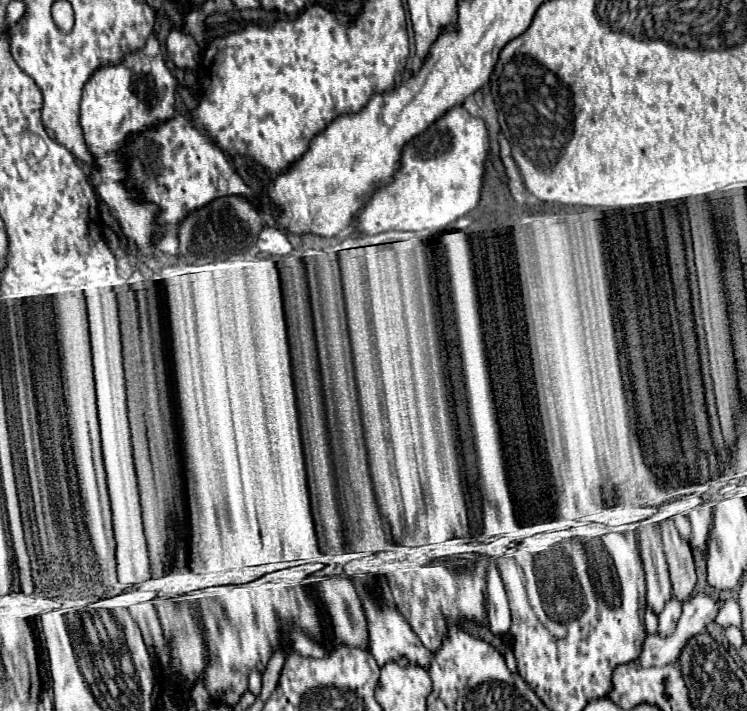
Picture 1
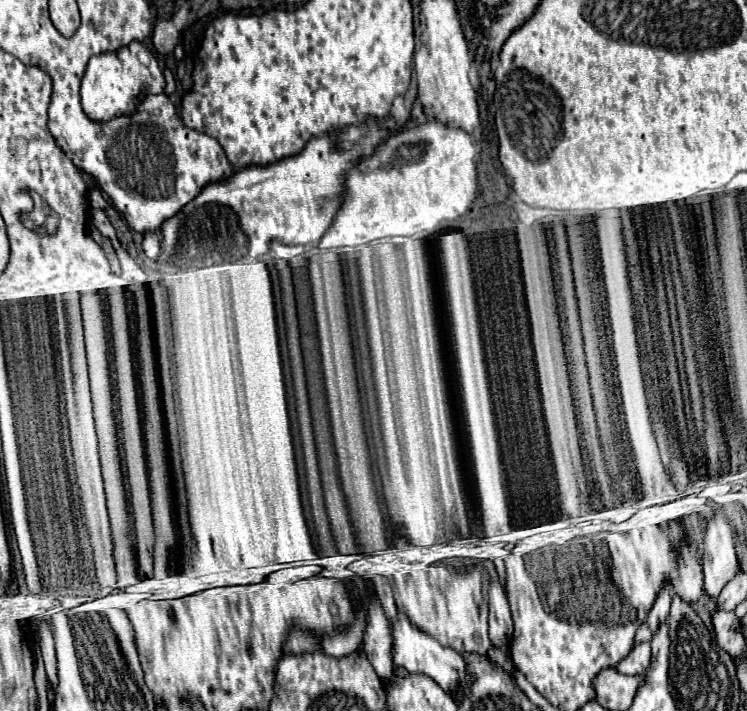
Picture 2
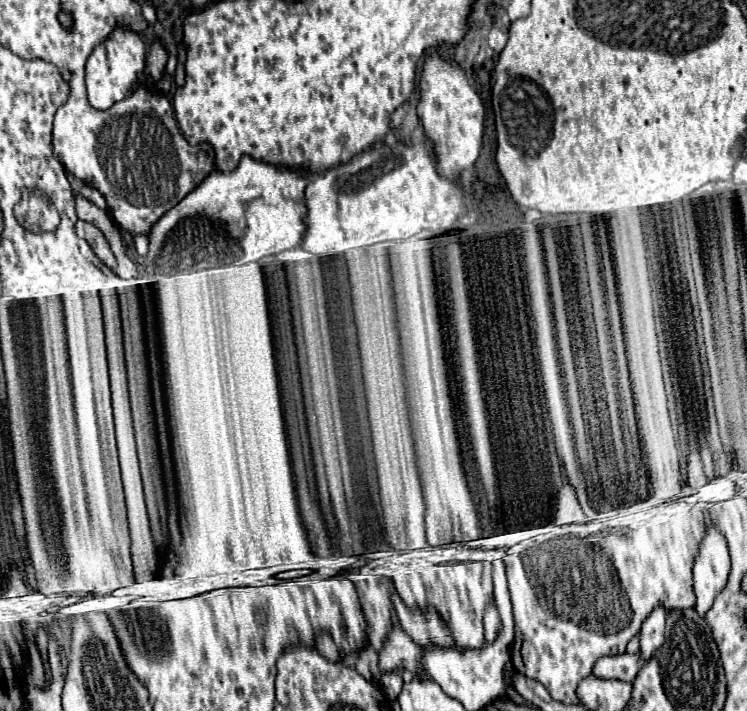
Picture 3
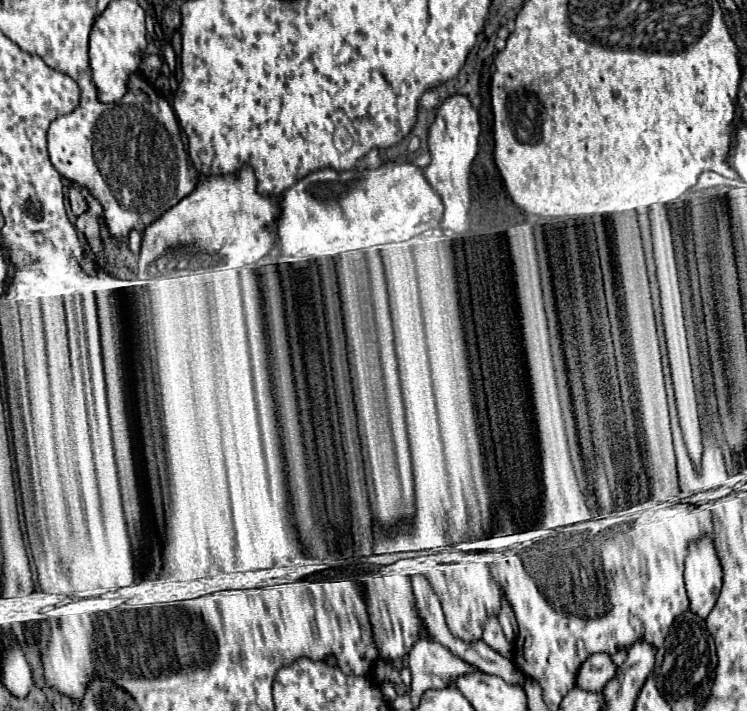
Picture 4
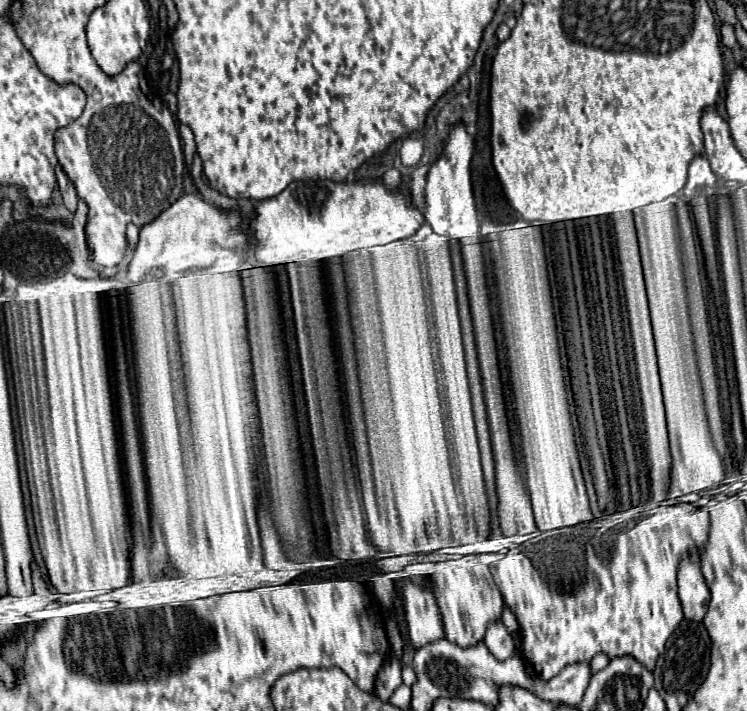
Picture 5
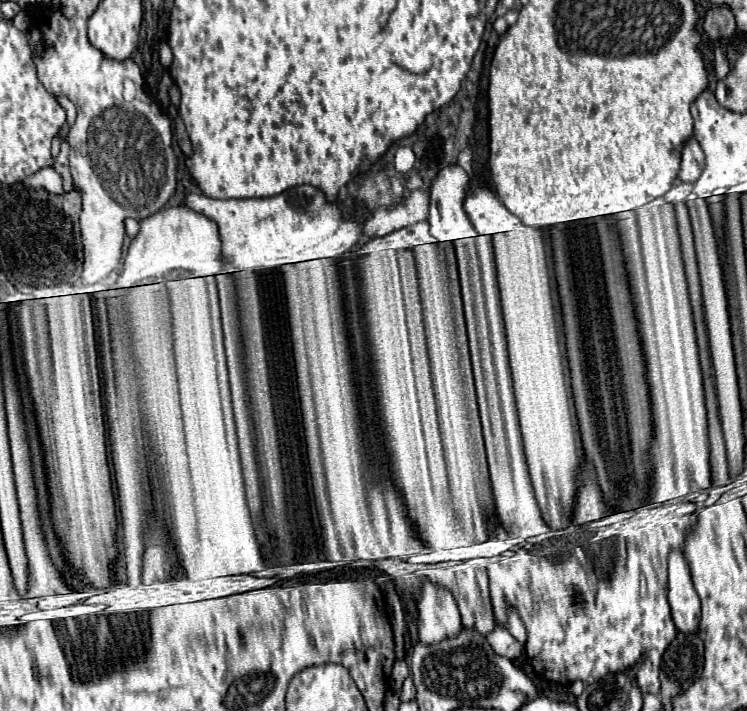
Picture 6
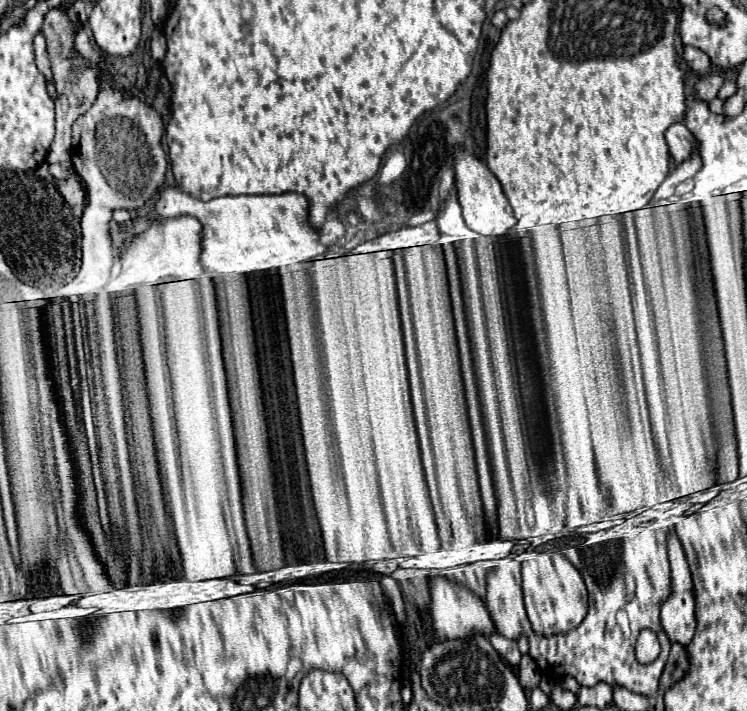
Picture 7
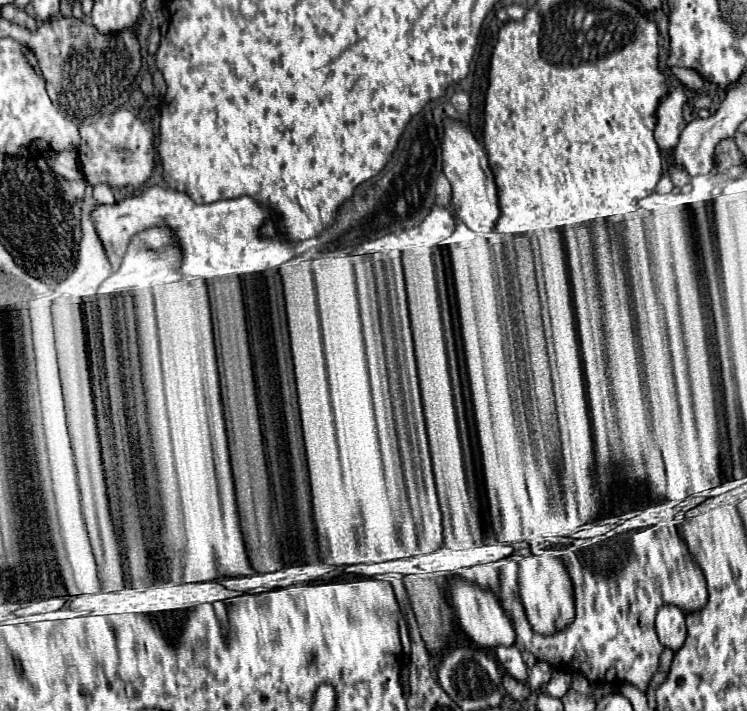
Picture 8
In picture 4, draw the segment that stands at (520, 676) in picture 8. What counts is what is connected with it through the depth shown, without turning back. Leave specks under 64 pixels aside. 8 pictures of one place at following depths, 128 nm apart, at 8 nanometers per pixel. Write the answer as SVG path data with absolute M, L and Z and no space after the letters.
M490 616L490 618L486 620L482 640L484 640L490 648L494 648L496 652L500 652L502 656L510 658L510 644L504 640L502 626L500 626L500 622L498 622L498 618L496 618L496 616Z

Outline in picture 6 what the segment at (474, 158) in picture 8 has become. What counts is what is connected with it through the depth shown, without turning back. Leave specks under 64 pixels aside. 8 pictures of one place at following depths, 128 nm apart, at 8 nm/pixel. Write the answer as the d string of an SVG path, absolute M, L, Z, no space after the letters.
M474 184L474 190L468 194L464 208L472 220L472 226L478 234L498 234L512 232L522 222L504 208L504 204L482 184Z

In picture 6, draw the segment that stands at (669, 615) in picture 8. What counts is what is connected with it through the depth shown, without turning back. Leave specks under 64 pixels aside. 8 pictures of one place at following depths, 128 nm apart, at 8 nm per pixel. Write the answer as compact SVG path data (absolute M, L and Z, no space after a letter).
M672 550L668 558L668 602L672 608L674 624L680 632L694 632L700 624L700 598L696 596L688 562L680 550Z

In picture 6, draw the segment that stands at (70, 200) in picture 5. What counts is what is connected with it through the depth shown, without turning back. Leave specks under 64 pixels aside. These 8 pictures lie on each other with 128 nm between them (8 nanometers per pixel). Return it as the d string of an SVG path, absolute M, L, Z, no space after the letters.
M66 140L62 142L62 148L60 148L60 154L54 162L54 170L62 176L62 182L64 182L64 192L70 192L74 186L72 186L72 176L70 170L68 170L68 144Z

